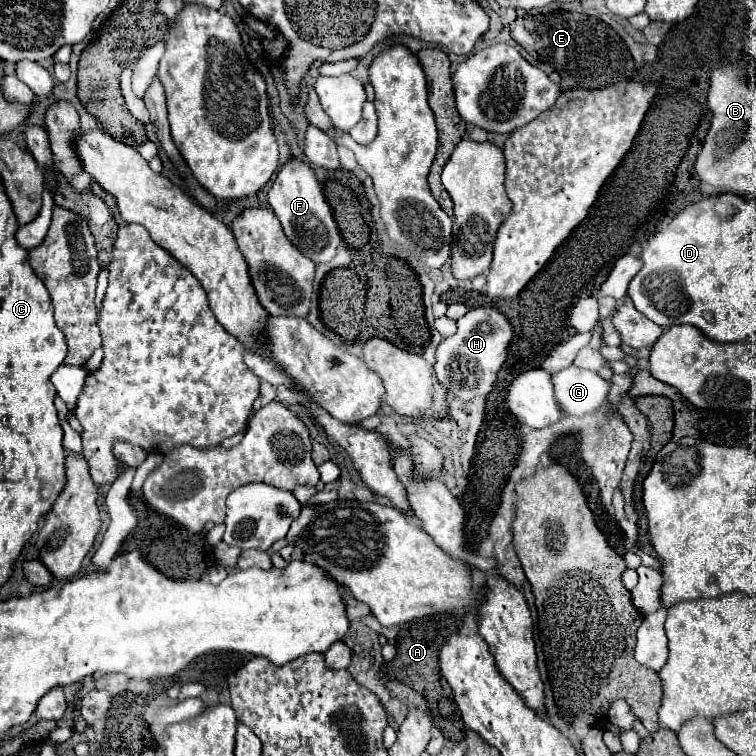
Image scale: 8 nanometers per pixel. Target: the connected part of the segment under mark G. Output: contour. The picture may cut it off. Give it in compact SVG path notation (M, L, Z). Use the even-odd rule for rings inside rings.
M575 365L553 375L555 399L565 415L587 415L593 413L607 397L611 383L603 381L597 373L579 369Z

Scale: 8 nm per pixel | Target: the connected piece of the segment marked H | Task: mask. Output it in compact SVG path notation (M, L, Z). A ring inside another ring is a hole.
M477 307L467 311L457 321L457 333L443 339L435 349L435 375L439 383L457 399L471 401L491 393L499 369L507 359L507 349L513 339L509 319L493 307Z

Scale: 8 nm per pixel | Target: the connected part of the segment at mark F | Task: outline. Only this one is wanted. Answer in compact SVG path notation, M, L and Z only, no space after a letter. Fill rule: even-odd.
M289 159L285 163L285 167L277 173L273 187L269 189L269 205L281 221L287 239L313 263L329 263L335 257L335 251L341 243L341 233L333 219L331 207L323 195L323 189L307 163L301 163L297 159Z

